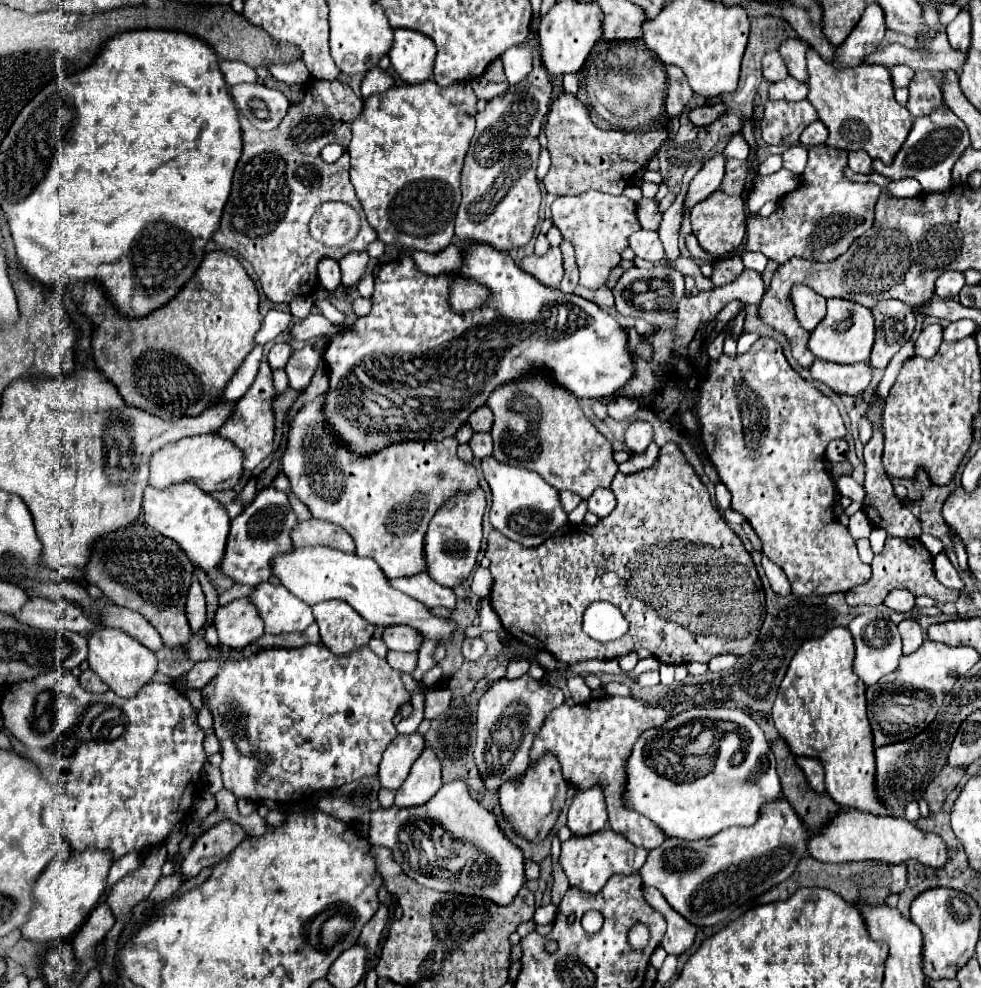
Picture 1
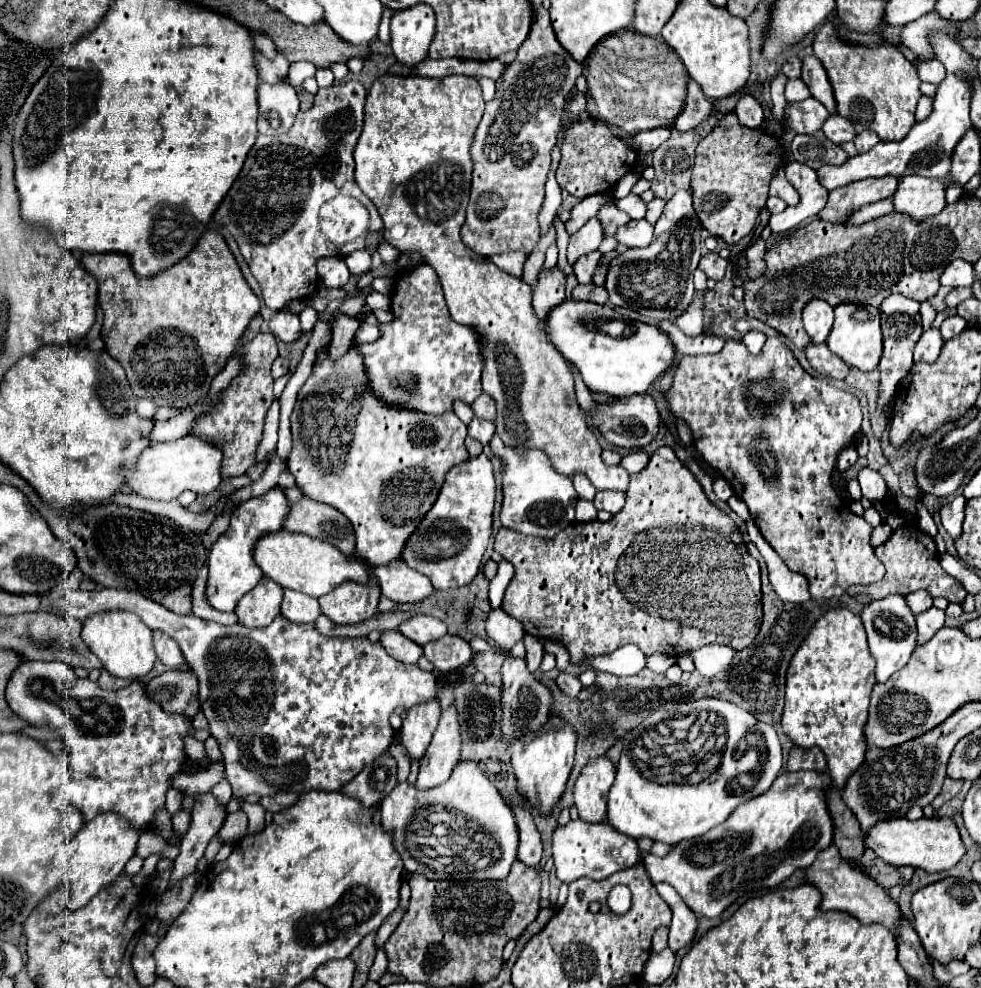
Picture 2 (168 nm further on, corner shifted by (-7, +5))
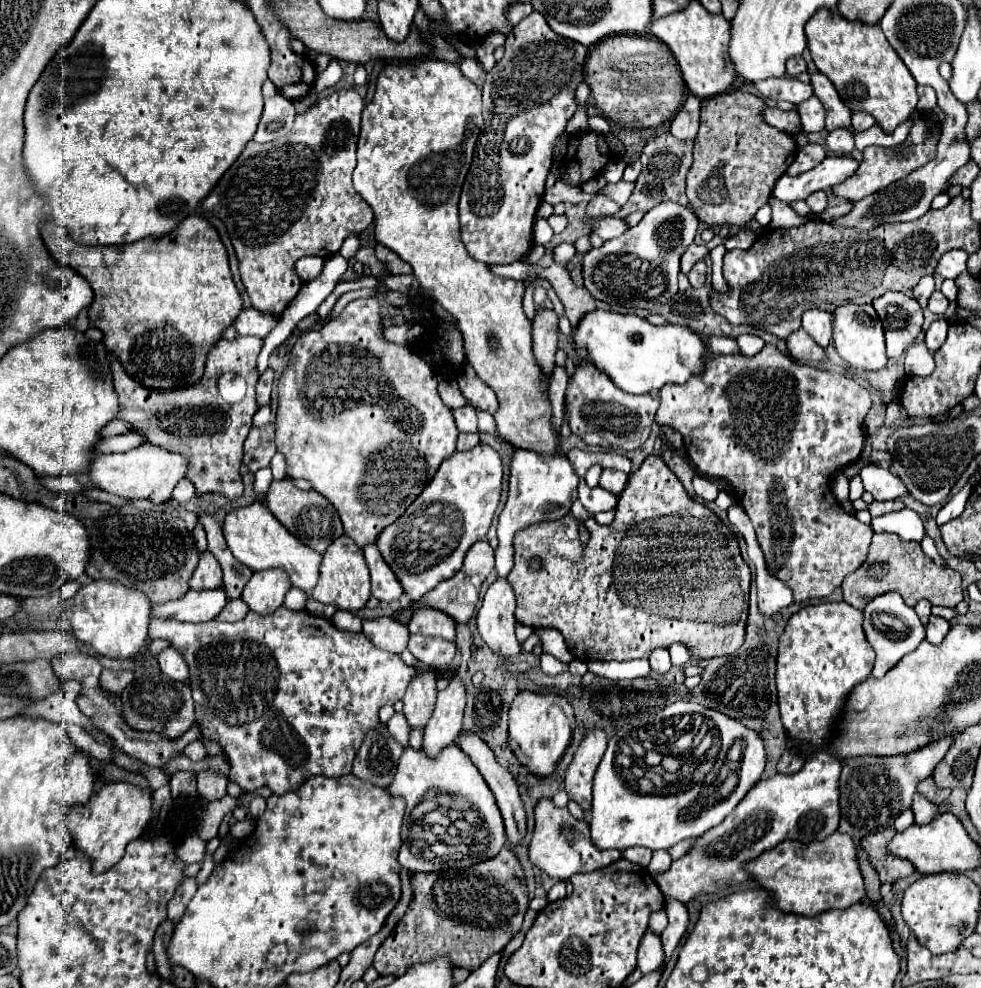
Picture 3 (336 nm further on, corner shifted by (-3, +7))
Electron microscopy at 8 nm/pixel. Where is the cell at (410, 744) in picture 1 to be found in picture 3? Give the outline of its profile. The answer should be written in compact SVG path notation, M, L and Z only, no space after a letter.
M423 671L423 677L415 677L403 697L403 715L411 729L425 729L435 709L435 675Z

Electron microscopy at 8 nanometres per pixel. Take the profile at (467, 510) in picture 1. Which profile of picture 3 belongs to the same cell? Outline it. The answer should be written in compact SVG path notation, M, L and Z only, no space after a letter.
M479 443L471 451L455 451L447 461L441 463L441 469L435 473L433 481L407 507L407 513L403 513L403 517L399 517L395 525L389 525L387 529L383 529L383 533L379 535L377 547L383 559L393 569L393 573L399 577L405 593L413 601L423 597L433 587L437 587L443 579L451 579L463 567L465 553L471 549L471 545L485 539L493 513L499 503L499 497L501 497L501 481L503 481L501 457L489 445Z

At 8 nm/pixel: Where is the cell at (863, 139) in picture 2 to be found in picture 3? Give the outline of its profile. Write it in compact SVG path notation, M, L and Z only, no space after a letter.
M853 113L853 129L857 133L863 133L875 125L875 119L867 113Z

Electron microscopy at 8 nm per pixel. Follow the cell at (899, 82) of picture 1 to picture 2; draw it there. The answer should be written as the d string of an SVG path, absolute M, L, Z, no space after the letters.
M939 59L917 65L917 71L919 71L921 81L929 81L929 83L935 83L935 85L939 85L947 75L947 71L943 69L943 63L939 63Z

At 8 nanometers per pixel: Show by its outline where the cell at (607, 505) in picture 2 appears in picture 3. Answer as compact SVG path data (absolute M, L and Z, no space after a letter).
M583 479L579 481L579 501L593 515L601 513L601 511L611 511L617 505L617 497L613 493L605 491L603 487L593 487L591 489Z

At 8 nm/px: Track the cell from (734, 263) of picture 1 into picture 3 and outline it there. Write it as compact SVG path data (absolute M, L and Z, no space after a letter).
M695 243L689 245L687 253L683 253L683 267L681 267L681 271L683 271L683 273L689 273L691 267L693 267L697 261L703 261L707 255L709 255L709 249L707 249L705 245L695 245Z

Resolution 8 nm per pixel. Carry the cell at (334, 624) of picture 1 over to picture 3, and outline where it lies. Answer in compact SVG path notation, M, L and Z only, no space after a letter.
M347 537L335 539L325 555L323 555L323 565L321 565L321 577L317 587L313 589L311 597L319 603L325 605L335 605L339 611L359 611L365 607L365 603L371 597L371 581L369 581L369 569L363 557L363 551L357 549L357 545Z

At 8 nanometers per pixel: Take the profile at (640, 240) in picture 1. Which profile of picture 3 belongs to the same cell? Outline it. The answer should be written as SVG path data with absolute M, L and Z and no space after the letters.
M603 217L603 221L595 221L593 233L597 233L601 239L615 239L629 231L629 225L621 217Z

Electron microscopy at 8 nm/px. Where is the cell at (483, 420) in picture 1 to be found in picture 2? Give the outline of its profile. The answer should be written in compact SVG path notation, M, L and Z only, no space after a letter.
M481 393L475 403L471 405L473 413L479 417L479 419L487 419L487 421L495 421L495 401L487 395L487 393Z

